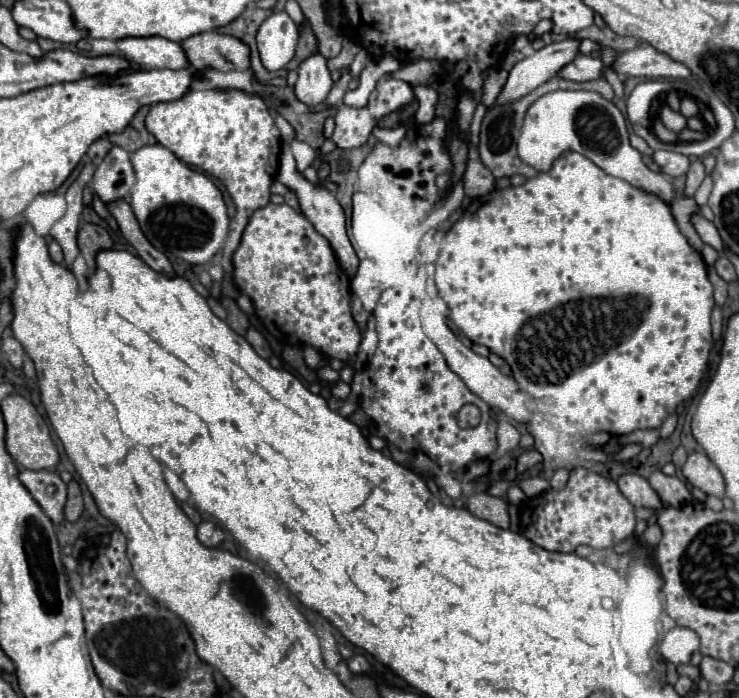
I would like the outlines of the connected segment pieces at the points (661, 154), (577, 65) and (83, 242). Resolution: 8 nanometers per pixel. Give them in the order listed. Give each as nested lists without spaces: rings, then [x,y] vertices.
[[[658,150],[654,152],[654,162],[662,166],[664,174],[668,176],[682,176],[690,168],[690,158],[678,152],[668,152],[668,150]]]
[[[578,54],[576,60],[566,64],[564,68],[560,68],[558,76],[566,78],[566,80],[574,80],[574,82],[596,80],[602,76],[602,60],[586,56],[586,54]]]
[[[84,224],[80,230],[78,230],[78,248],[82,252],[82,256],[86,258],[86,264],[90,268],[90,272],[94,272],[94,256],[98,250],[102,248],[112,248],[112,238],[110,234],[106,232],[106,228],[102,226],[96,226],[96,224]]]

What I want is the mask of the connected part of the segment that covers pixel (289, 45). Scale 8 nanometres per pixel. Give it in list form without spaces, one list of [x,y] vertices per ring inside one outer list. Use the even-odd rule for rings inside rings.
[[[274,12],[258,30],[258,52],[266,70],[284,68],[294,58],[298,28],[286,12]]]

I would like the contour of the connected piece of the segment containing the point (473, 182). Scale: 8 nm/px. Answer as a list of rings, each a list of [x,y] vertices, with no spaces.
[[[470,146],[468,166],[466,166],[466,172],[464,172],[464,192],[466,192],[466,196],[478,198],[478,196],[484,196],[492,190],[494,190],[494,176],[480,162],[478,150]]]

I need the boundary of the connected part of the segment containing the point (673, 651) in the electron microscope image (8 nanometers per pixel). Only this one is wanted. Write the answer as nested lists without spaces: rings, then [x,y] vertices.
[[[672,628],[662,644],[660,644],[660,654],[664,656],[664,660],[672,662],[672,664],[688,664],[690,656],[700,648],[700,640],[696,636],[696,632],[692,632],[690,628]]]

